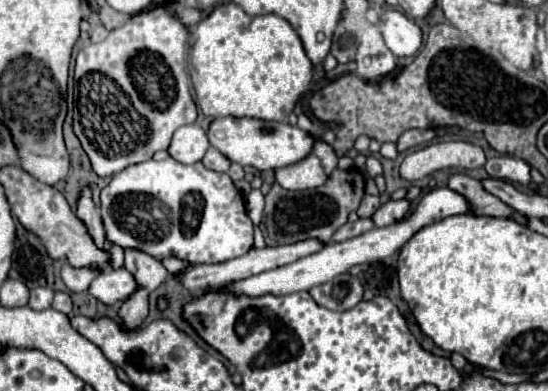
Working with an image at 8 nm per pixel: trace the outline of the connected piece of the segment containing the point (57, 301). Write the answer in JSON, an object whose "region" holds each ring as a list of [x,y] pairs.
{"region":[[[56,292],[54,300],[52,300],[52,308],[60,310],[64,314],[70,314],[72,312],[72,300],[70,300],[70,296],[66,292]]]}

